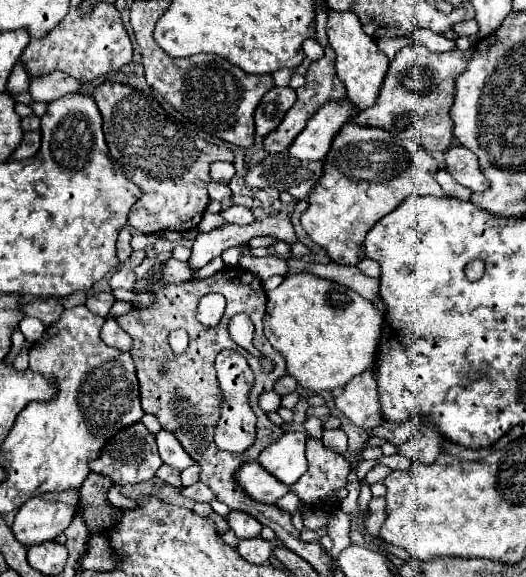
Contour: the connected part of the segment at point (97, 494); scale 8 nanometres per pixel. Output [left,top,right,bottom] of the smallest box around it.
[78,473,118,533]

